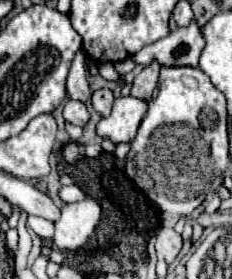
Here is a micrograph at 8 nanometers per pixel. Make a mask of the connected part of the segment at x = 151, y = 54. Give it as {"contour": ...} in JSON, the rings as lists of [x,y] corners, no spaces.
{"contour":[[[193,20],[185,28],[173,28],[169,36],[149,44],[141,52],[133,56],[133,60],[141,66],[149,66],[153,60],[161,66],[197,66],[199,52],[203,50],[203,36],[199,32],[199,24]]]}

